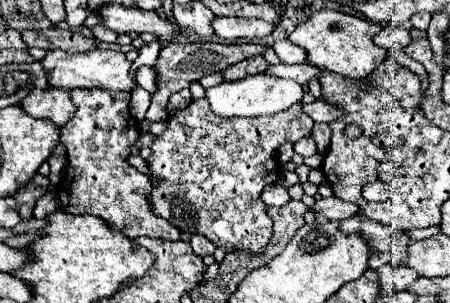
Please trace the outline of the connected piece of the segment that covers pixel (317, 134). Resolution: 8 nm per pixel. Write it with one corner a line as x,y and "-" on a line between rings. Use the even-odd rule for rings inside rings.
315,124
311,130
311,138
315,140
319,154
325,154
329,148
329,132
331,132
329,124

